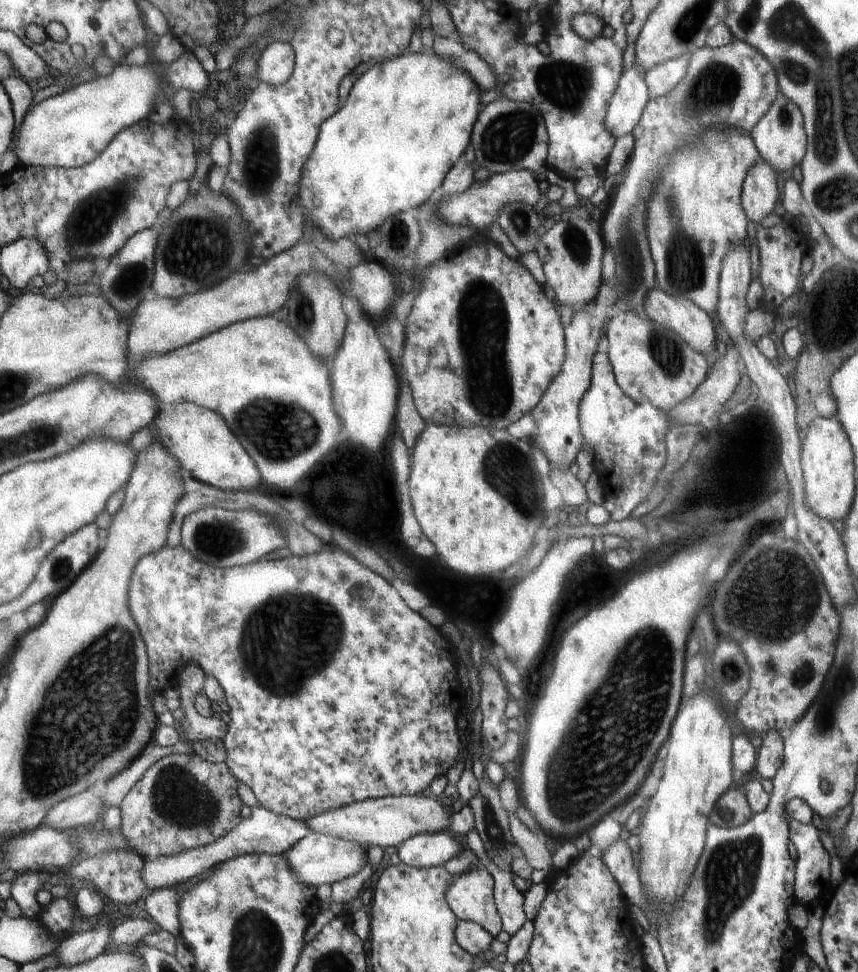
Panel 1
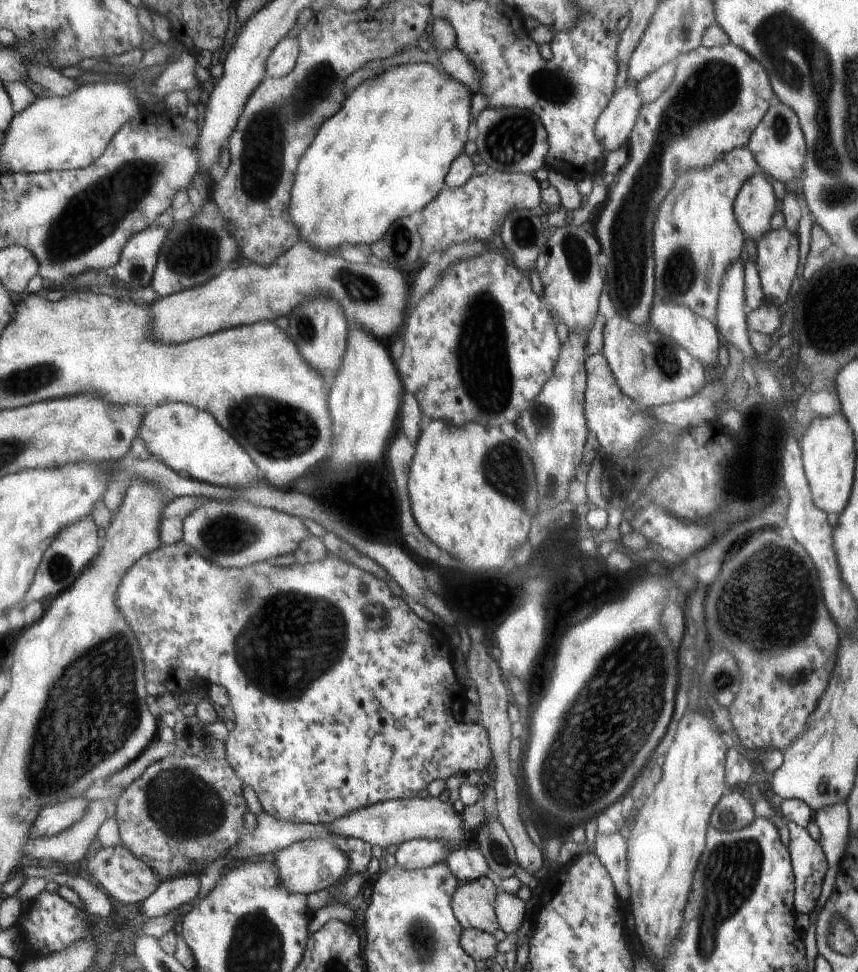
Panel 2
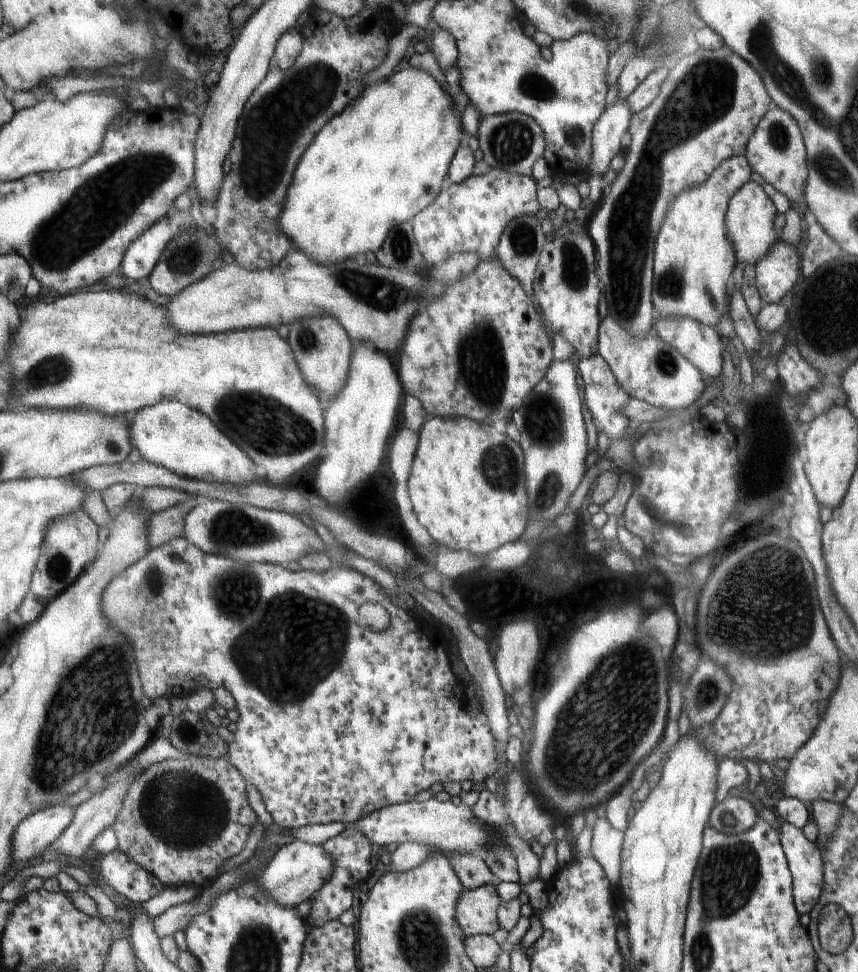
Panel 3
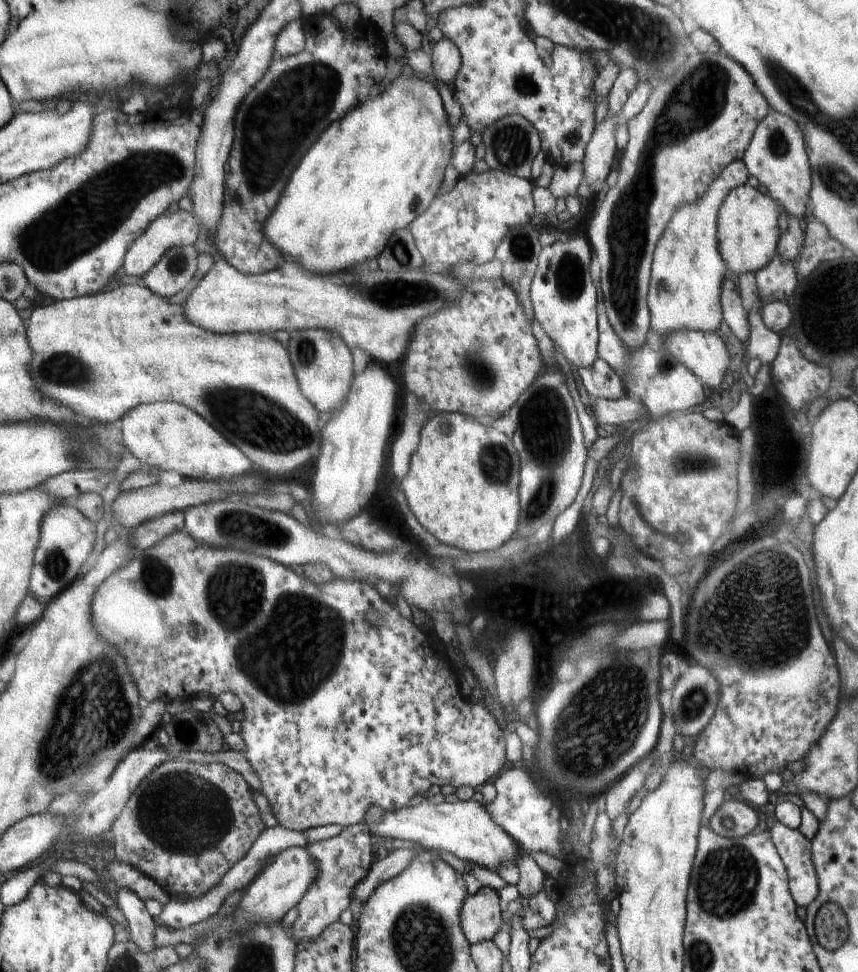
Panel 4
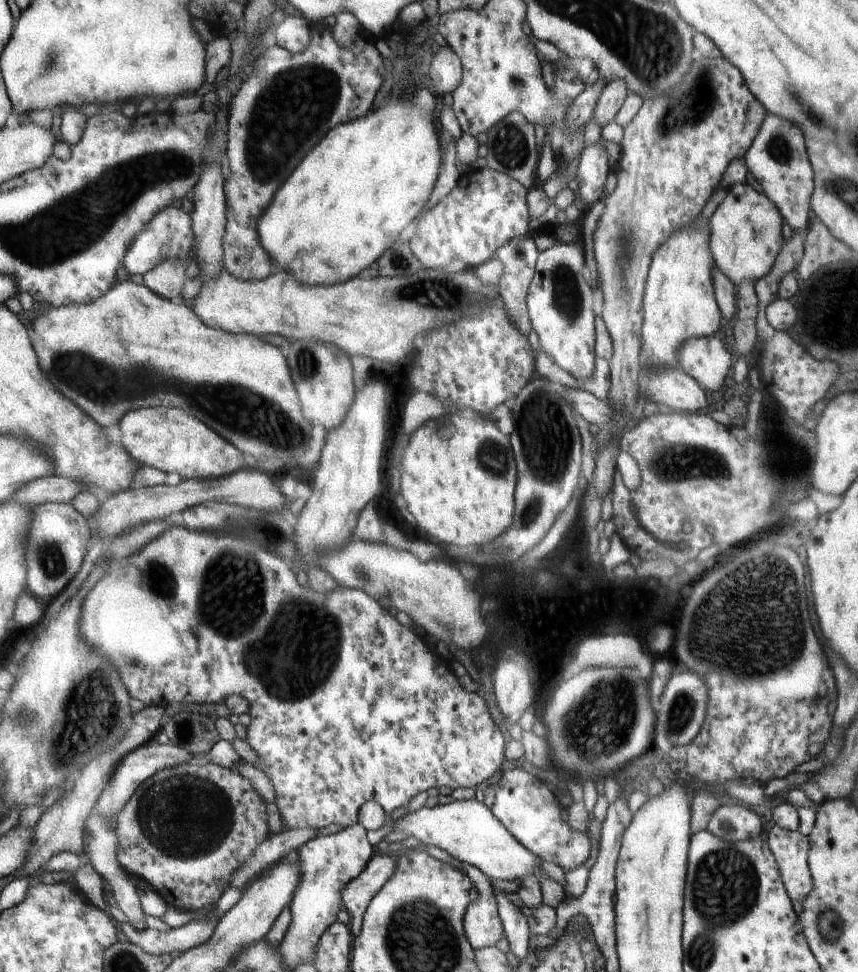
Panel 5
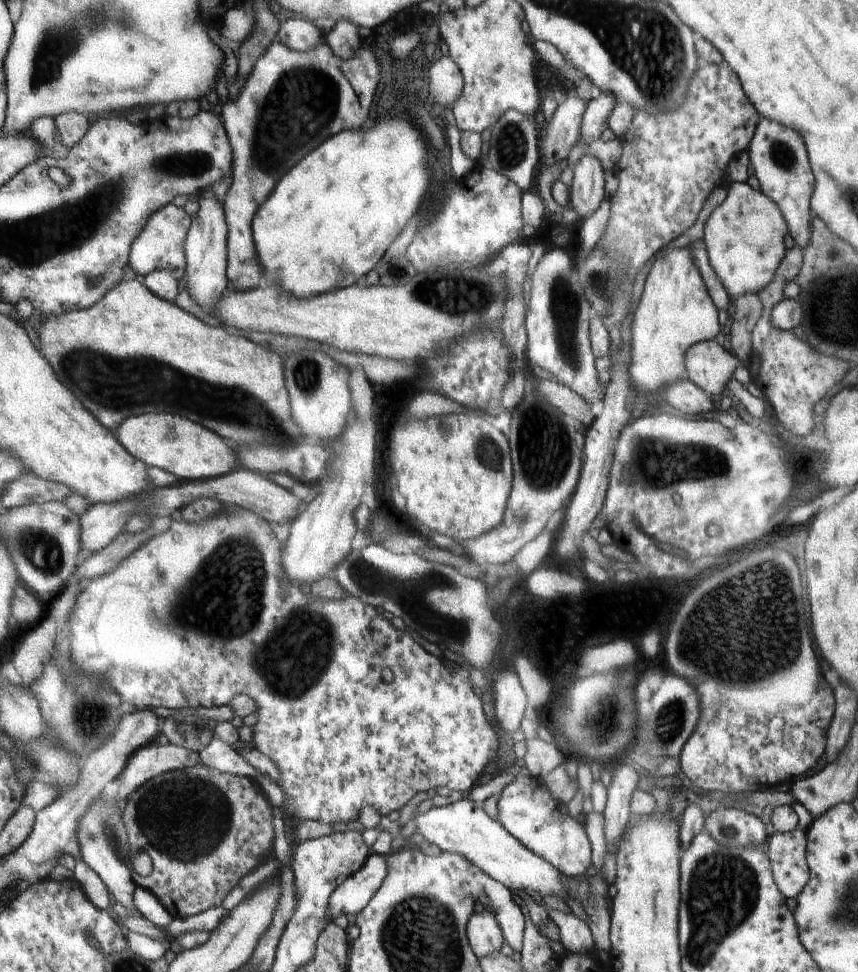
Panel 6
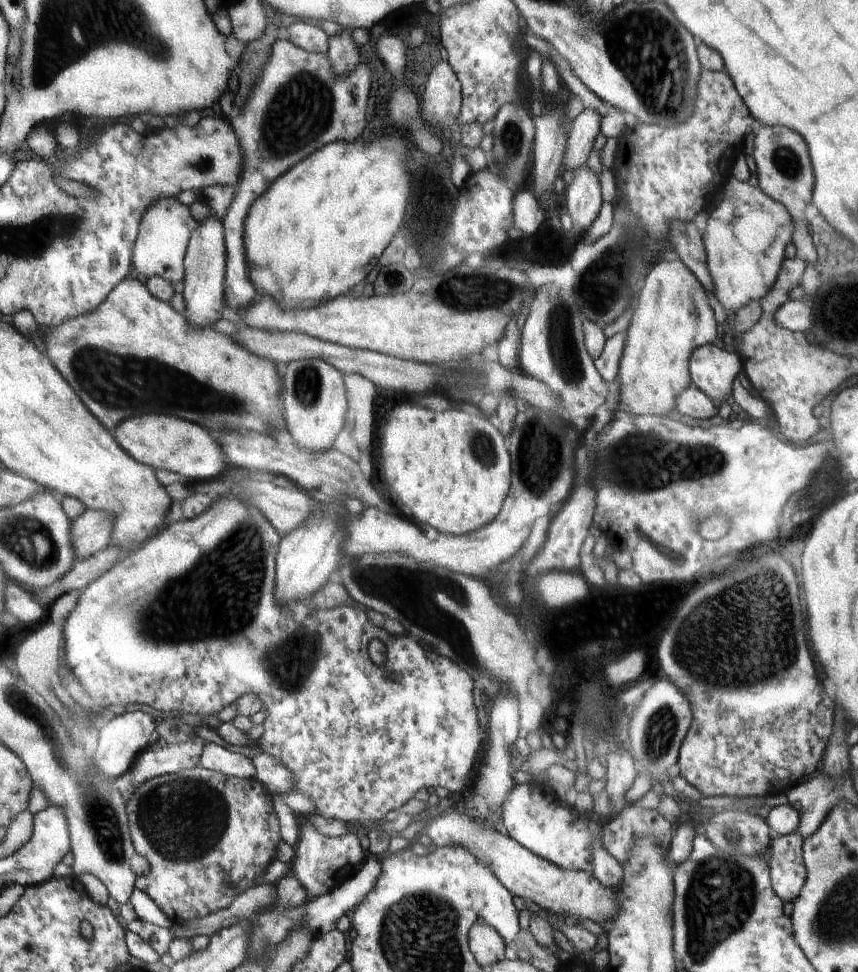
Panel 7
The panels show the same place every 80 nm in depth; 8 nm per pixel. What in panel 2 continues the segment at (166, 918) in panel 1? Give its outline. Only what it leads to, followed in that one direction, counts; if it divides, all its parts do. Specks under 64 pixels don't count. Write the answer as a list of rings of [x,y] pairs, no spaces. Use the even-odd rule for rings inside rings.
[[[196,874],[168,879],[143,902],[144,912],[151,918],[170,916],[181,904],[192,903],[200,892],[200,879]]]

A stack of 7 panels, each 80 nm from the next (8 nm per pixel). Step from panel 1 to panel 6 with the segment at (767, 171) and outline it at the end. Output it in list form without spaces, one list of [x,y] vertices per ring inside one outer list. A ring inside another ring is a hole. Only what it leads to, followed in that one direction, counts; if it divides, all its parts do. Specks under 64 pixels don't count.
[[[747,182],[726,183],[728,194],[725,200],[710,214],[704,227],[703,241],[707,248],[710,266],[725,286],[730,300],[742,295],[757,295],[763,291],[778,273],[779,264],[783,262],[784,238],[789,233],[782,209],[762,191],[754,190]]]

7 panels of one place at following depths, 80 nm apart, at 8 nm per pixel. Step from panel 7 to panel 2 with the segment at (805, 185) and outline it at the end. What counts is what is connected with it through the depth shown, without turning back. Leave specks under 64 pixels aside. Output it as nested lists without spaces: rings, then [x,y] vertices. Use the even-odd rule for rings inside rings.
[[[775,97],[770,110],[764,115],[762,122],[751,136],[747,147],[756,156],[760,170],[770,174],[778,180],[779,186],[784,189],[795,187],[796,180],[803,180],[806,164],[806,145],[804,133],[799,124],[799,117],[795,110],[785,105],[778,97]]]

